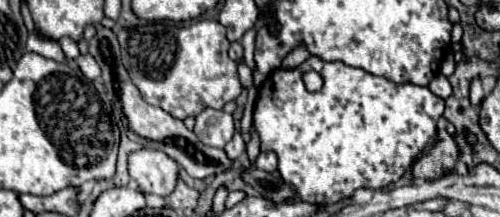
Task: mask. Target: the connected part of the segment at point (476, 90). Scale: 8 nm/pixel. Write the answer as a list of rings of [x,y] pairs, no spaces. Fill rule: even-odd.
[[[474,79],[472,87],[470,87],[470,103],[472,103],[474,107],[478,107],[478,105],[482,103],[482,99],[484,99],[484,91],[482,91],[482,81],[480,81],[480,79]]]

